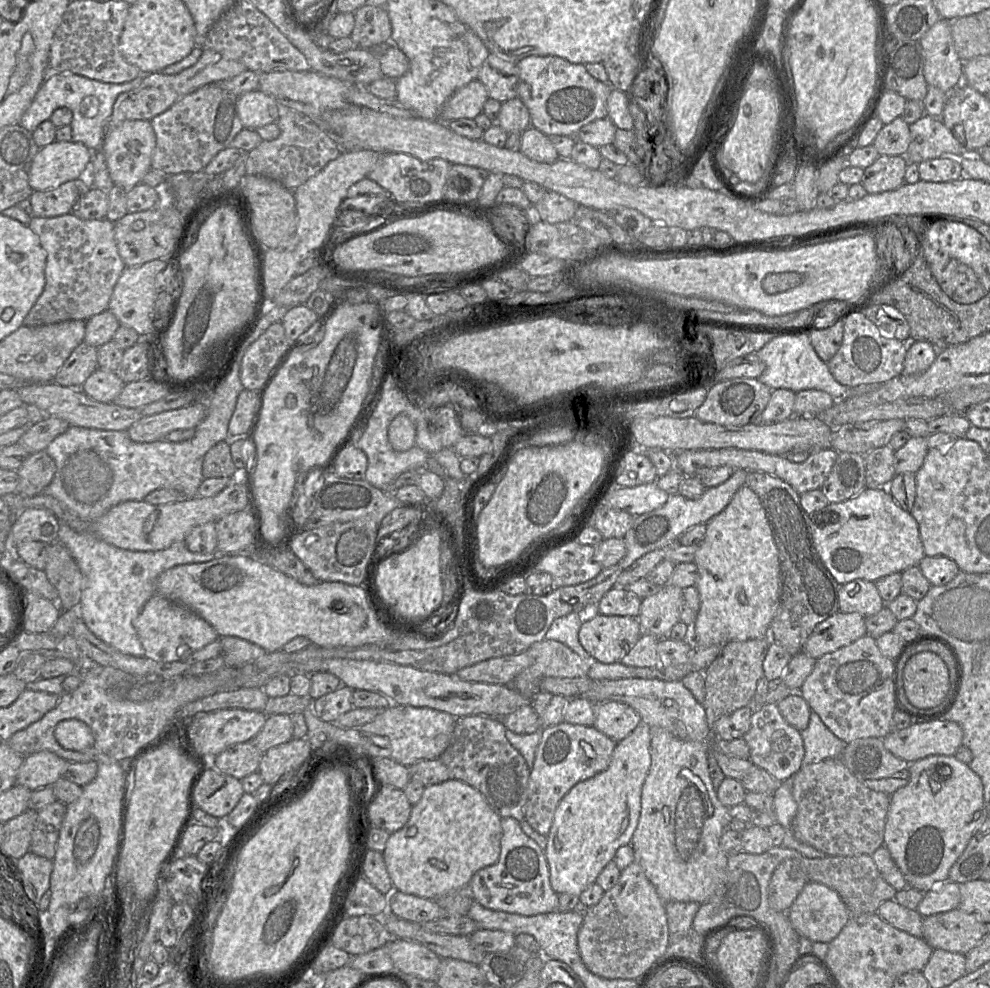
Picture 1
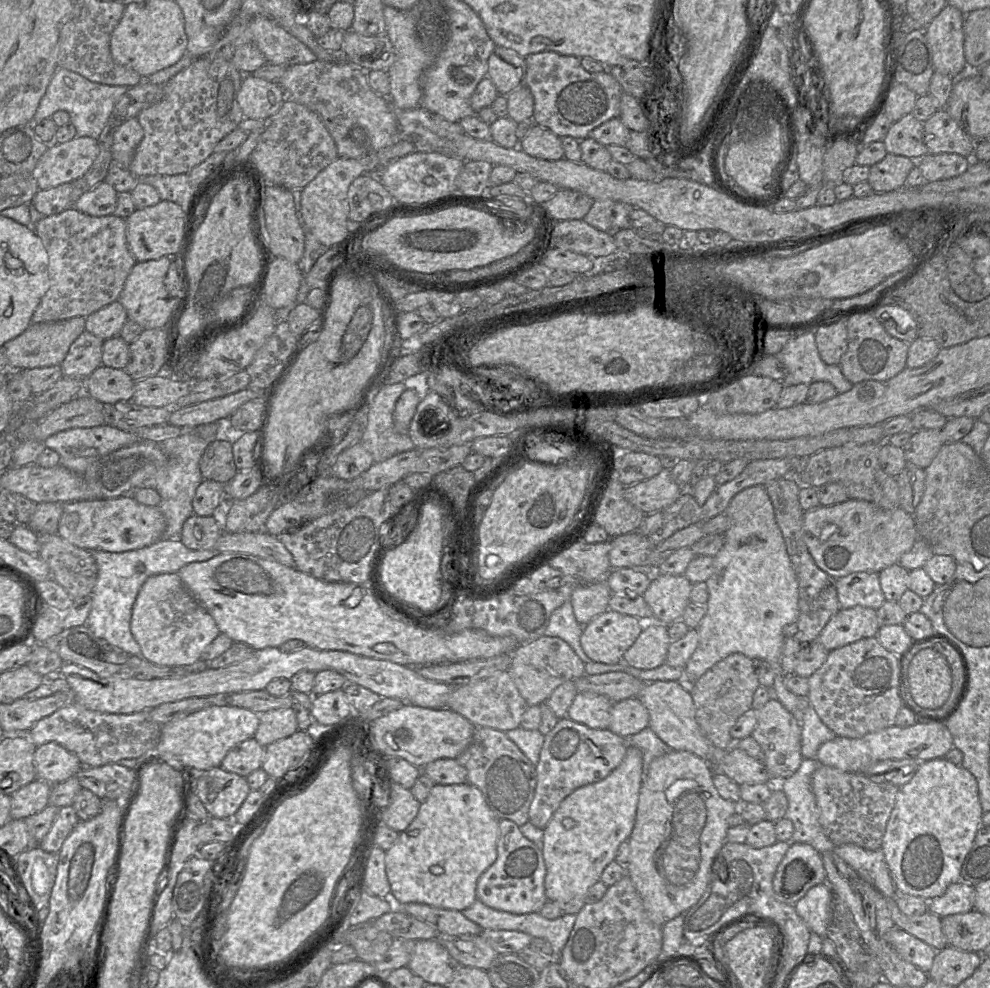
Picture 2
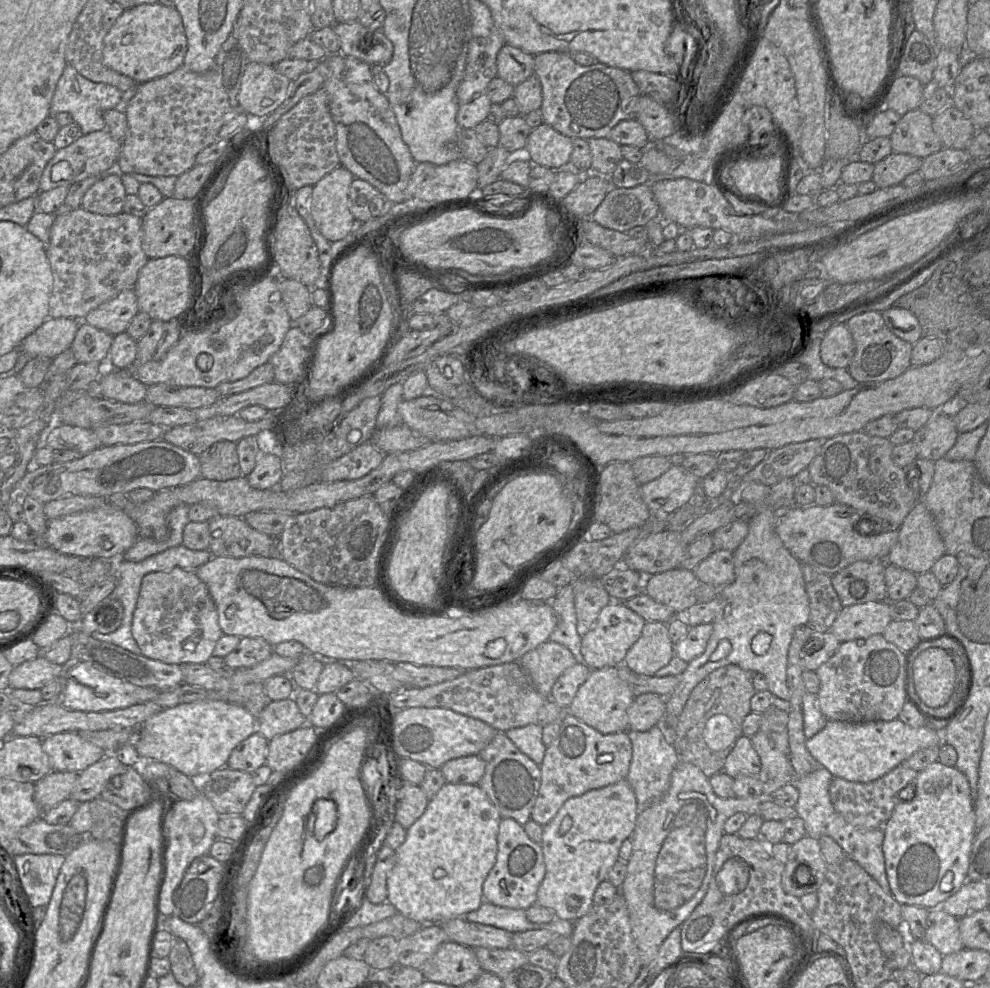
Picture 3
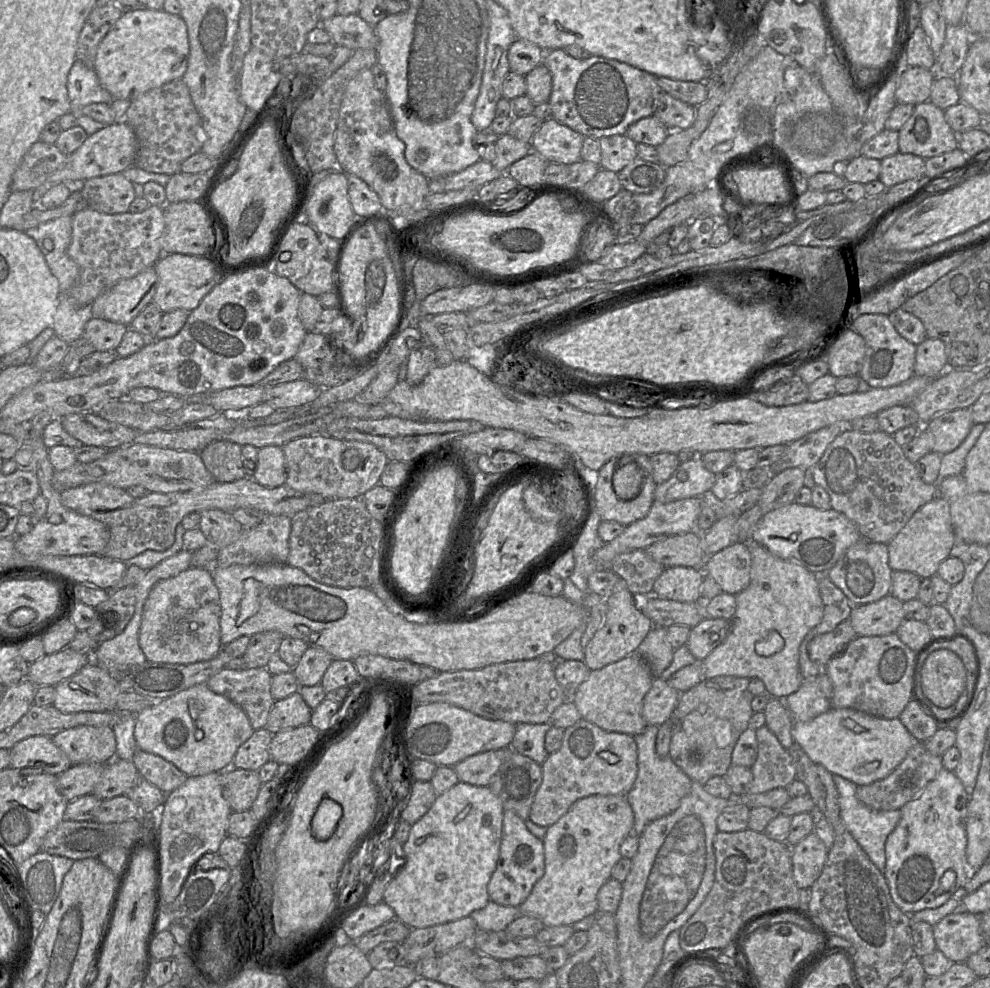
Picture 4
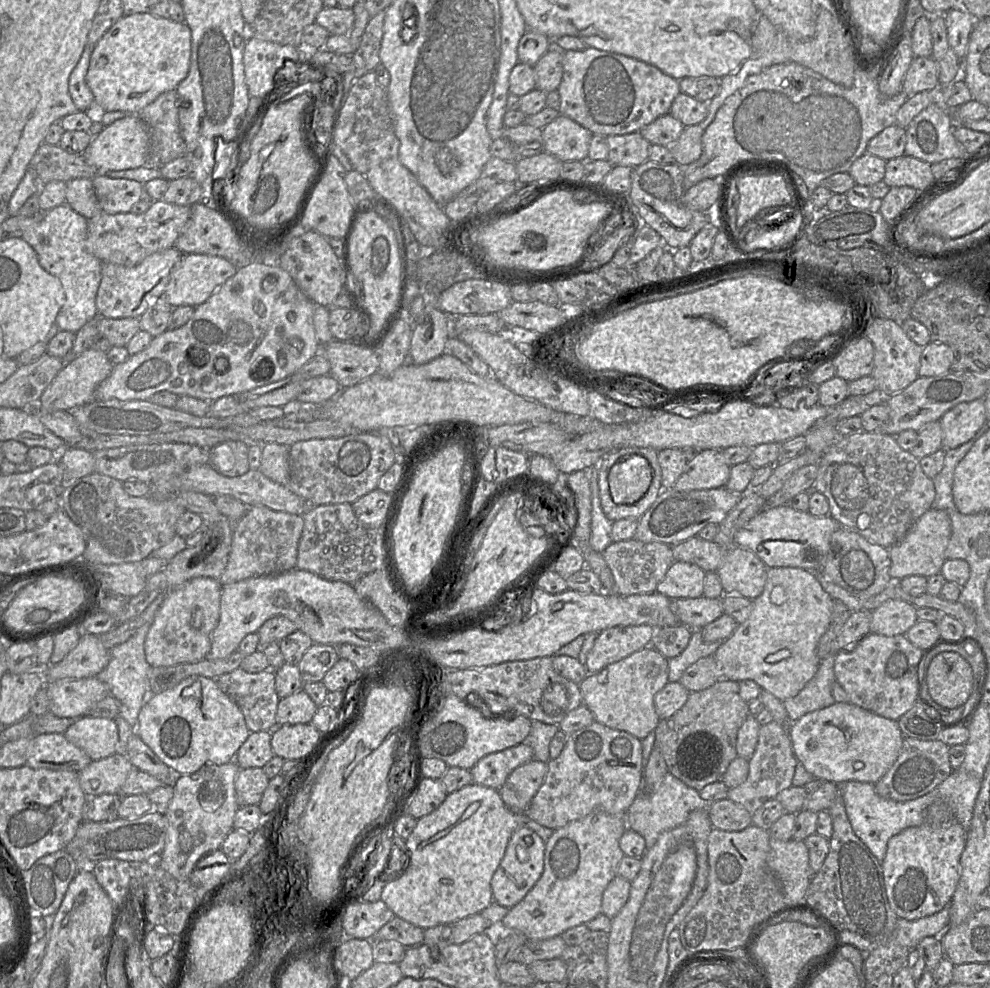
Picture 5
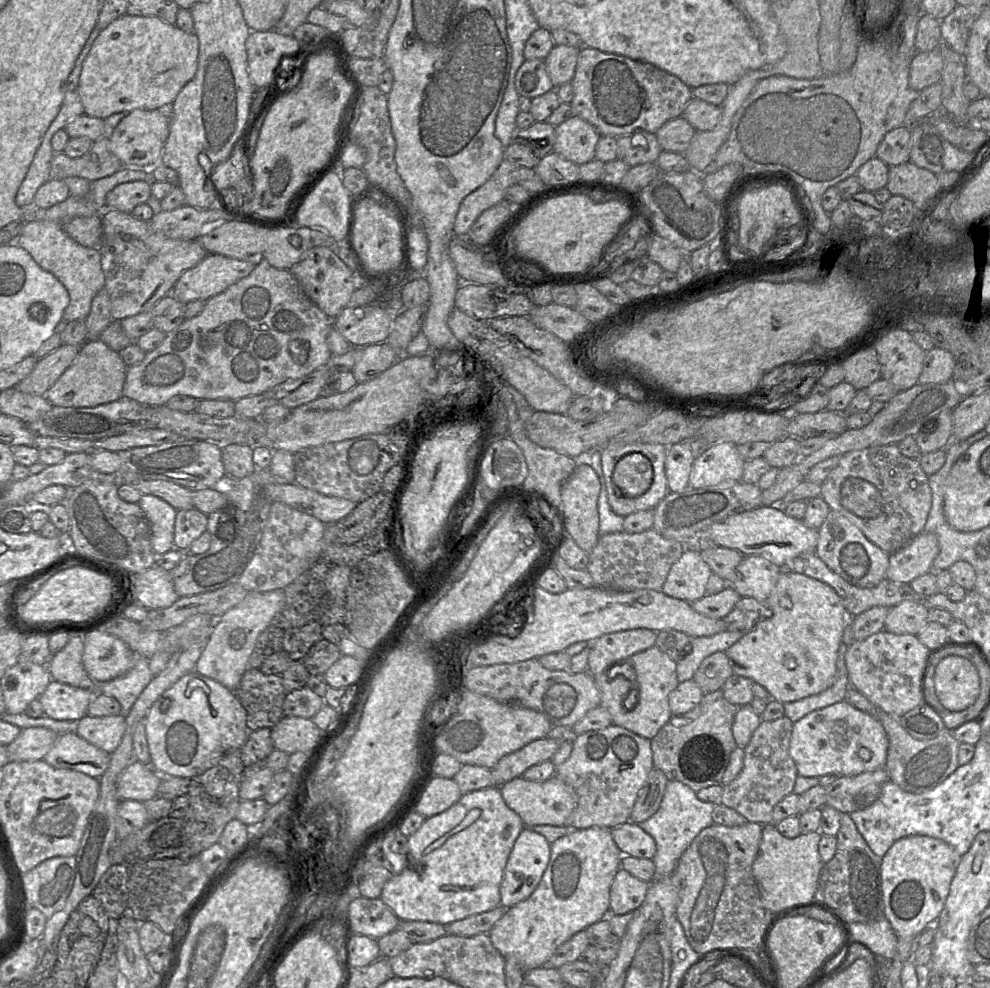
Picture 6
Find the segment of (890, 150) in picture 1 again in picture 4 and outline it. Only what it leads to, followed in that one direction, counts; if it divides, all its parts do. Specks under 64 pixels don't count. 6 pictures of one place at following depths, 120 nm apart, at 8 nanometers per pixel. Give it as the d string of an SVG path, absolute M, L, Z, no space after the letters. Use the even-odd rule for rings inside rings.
M929 100L914 106L911 117L898 131L899 152L911 153L929 159L958 148L958 135L951 129L944 117L944 110Z

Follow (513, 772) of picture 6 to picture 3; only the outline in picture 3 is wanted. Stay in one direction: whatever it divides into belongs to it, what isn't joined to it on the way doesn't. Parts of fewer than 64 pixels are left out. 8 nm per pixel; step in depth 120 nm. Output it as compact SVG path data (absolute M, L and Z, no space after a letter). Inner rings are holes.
M479 755L452 759L440 768L446 783L478 784L485 772L485 762Z

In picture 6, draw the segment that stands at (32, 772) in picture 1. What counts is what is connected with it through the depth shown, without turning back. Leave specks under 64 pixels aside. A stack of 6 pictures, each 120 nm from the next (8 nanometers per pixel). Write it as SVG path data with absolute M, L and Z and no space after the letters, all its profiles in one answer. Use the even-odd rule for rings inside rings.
M84 715L77 721L75 732L94 746L112 754L118 747L126 728L125 717L92 717Z

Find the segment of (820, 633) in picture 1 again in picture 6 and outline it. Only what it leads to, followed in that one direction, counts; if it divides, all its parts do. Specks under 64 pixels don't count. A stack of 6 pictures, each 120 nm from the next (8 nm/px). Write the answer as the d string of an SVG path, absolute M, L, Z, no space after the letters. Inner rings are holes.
M903 601L891 608L884 630L894 634L919 634L930 622L929 609L914 601Z

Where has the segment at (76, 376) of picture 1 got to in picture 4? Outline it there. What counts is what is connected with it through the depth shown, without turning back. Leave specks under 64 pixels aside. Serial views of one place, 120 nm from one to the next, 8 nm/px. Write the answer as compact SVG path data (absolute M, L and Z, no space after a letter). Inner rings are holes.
M92 318L87 322L84 334L96 351L113 351L120 345L129 326L104 319Z

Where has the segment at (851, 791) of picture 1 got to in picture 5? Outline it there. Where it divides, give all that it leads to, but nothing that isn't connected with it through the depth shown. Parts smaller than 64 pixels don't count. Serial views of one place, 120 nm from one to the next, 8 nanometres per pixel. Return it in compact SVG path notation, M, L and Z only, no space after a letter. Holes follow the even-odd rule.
M904 737L900 753L893 766L874 784L876 793L894 801L913 800L932 791L941 784L953 769L949 760L949 748L940 740L918 740Z

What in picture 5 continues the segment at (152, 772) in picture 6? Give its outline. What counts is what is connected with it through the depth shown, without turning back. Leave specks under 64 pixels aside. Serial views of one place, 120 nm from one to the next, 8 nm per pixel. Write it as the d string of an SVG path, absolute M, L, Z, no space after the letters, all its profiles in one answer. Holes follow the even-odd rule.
M113 754L92 761L79 773L79 782L87 797L118 794L134 766L125 754Z

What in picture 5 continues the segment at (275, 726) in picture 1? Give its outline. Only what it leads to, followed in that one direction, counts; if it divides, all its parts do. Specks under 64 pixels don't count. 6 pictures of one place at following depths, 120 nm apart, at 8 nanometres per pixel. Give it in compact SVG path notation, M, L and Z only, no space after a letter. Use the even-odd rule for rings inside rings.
M301 689L279 700L276 713L277 726L310 723L317 709L318 706L310 696Z

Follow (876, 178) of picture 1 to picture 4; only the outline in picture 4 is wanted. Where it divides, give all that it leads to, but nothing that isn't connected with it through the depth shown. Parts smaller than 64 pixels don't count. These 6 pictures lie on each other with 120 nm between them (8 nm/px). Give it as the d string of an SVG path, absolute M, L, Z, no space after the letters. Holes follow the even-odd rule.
M898 152L881 160L879 180L890 188L907 180L922 180L926 177L925 159Z

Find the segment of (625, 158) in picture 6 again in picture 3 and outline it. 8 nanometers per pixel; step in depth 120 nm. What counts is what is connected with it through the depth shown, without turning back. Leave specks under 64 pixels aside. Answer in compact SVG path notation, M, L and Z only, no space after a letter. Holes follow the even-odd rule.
M609 138L586 139L589 143L592 165L591 172L611 179L617 164L624 159L621 146Z

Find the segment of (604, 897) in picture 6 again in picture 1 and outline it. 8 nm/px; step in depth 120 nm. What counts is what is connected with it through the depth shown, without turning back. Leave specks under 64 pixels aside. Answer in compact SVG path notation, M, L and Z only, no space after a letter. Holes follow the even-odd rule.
M642 722L614 748L608 768L577 783L554 813L544 851L549 879L557 894L579 896L596 882L619 847L630 845L641 812L642 787L651 765L651 728Z

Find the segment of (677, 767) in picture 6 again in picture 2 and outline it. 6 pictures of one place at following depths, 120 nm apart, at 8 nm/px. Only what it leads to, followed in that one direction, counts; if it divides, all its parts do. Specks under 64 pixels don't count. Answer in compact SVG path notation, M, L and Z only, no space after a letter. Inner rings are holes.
M736 652L718 661L689 685L696 721L703 734L715 747L729 750L733 746L735 741L731 737L731 729L738 718L752 708L754 692L760 685L757 669L758 660Z

